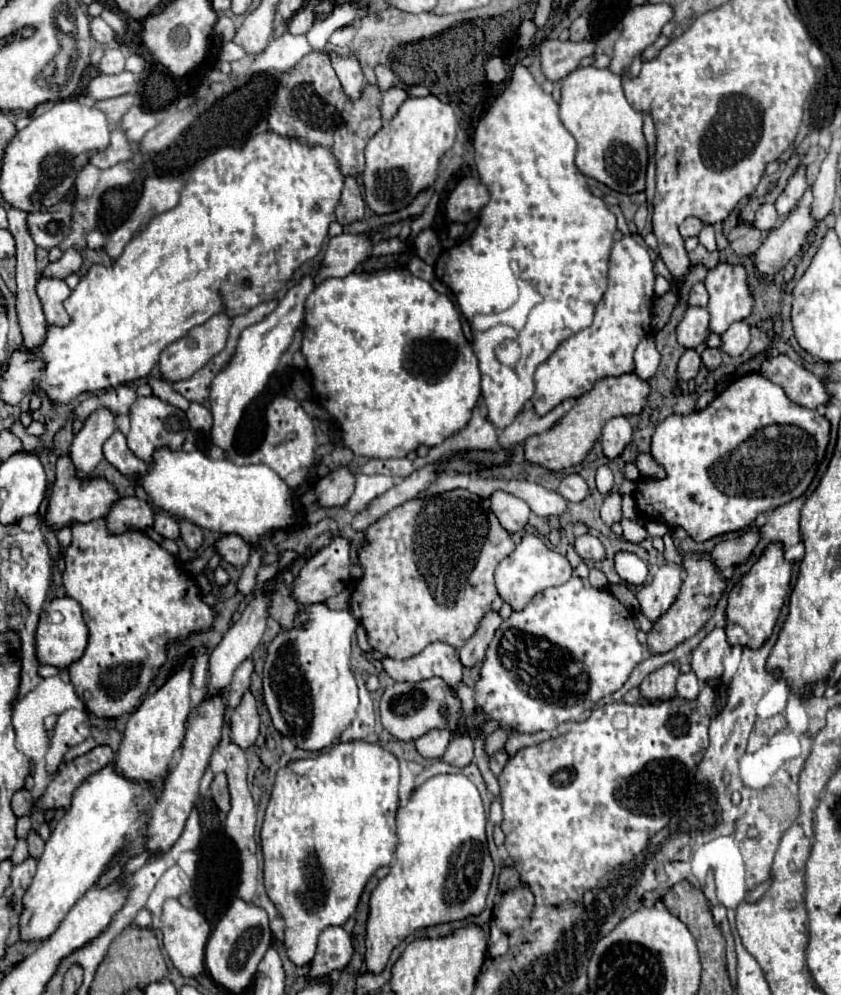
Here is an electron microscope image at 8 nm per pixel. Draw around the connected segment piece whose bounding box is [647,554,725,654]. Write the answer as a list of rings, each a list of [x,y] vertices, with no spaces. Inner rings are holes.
[[[687,554],[685,558],[683,558],[685,578],[683,578],[679,596],[675,598],[671,608],[653,622],[653,628],[647,632],[647,648],[651,654],[669,652],[683,640],[691,638],[691,634],[697,634],[707,622],[707,618],[711,618],[711,610],[715,610],[715,602],[721,598],[725,590],[725,580],[719,578],[717,576],[719,570],[715,570],[715,566],[707,562],[707,554]]]

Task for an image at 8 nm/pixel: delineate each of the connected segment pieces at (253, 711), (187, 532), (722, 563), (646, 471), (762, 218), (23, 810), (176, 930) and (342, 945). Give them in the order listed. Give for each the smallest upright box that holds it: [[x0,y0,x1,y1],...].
[[229,692,259,748],[179,520,203,550],[709,526,759,570],[635,452,665,478],[753,204,777,230],[11,788,33,816],[161,898,209,978],[309,926,353,976]]

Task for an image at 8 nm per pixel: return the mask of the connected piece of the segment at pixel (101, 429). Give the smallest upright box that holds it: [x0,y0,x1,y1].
[69,408,117,478]

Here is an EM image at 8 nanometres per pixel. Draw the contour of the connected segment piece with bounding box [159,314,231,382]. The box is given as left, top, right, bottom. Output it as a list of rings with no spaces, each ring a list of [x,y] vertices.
[[[215,314],[213,318],[209,318],[203,326],[195,326],[193,330],[189,330],[183,338],[179,338],[177,342],[173,342],[167,350],[163,350],[161,354],[161,374],[163,378],[167,378],[169,382],[175,380],[187,380],[191,378],[197,370],[201,370],[215,354],[219,354],[219,350],[223,350],[225,342],[227,342],[227,334],[229,334],[229,326],[231,326],[231,318],[227,314]]]

